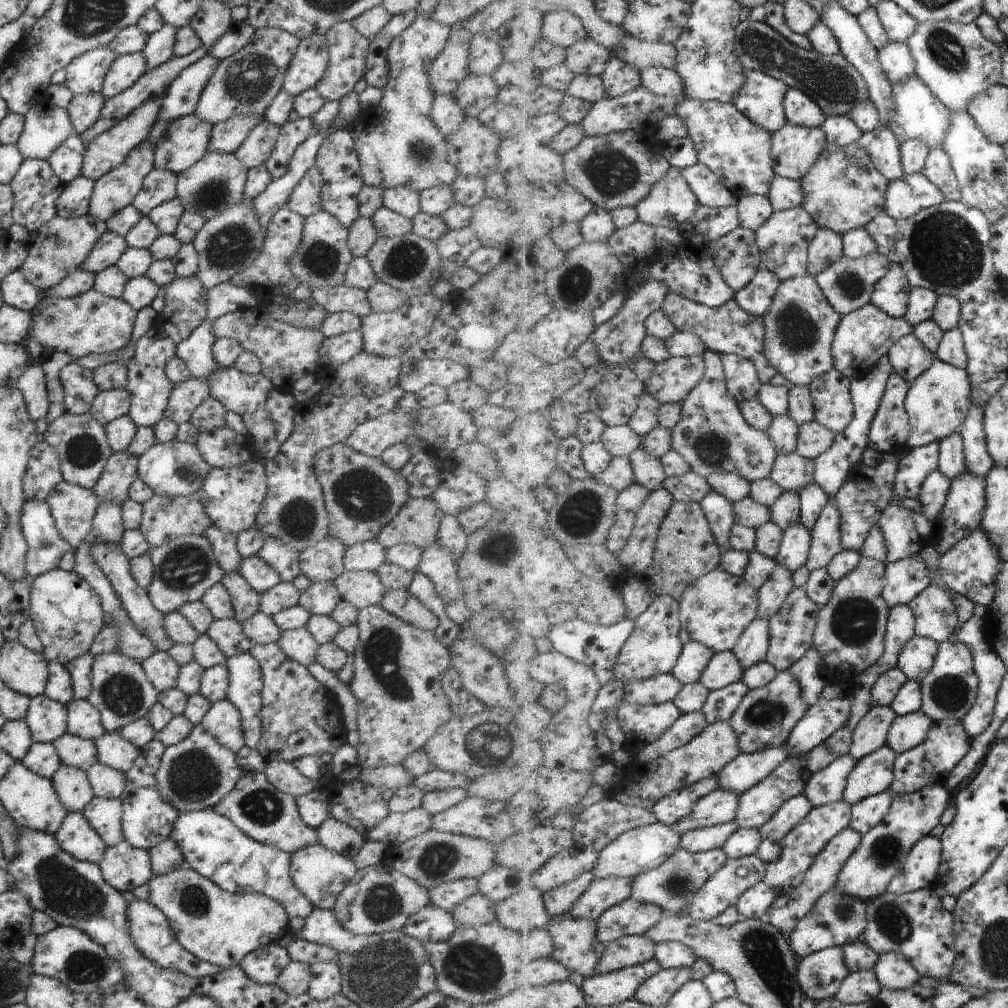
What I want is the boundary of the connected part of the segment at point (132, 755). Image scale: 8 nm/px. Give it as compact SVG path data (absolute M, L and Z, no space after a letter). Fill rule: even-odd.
M118 731L104 733L93 740L97 750L97 761L126 774L135 758L138 758L139 748L124 740Z

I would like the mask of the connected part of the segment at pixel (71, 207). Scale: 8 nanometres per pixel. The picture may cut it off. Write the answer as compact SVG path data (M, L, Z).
M80 175L65 185L56 201L56 217L76 218L88 215L94 183L92 179Z

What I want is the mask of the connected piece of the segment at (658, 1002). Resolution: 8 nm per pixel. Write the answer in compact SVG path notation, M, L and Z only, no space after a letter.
M687 968L666 969L646 981L636 998L648 1006L668 1006L674 995L694 979L694 970Z

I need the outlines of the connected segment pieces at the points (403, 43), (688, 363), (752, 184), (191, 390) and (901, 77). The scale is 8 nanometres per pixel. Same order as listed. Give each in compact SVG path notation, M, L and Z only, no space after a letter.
M416 8L414 22L397 35L388 49L387 61L389 76L386 86L381 90L383 98L376 106L362 110L358 118L350 126L351 134L356 144L356 154L360 162L362 182L364 185L379 187L380 189L409 186L420 192L436 186L451 186L458 178L459 172L450 164L446 138L438 132L432 120L432 102L436 93L429 79L432 63L446 48L452 27L426 16L422 10Z
M702 354L692 357L672 357L658 364L655 372L647 379L647 393L653 394L662 404L683 403L701 384L706 369L706 358Z
M687 98L678 110L678 118L688 124L700 160L714 170L739 199L745 196L769 196L777 170L773 164L773 134L751 119L732 102L702 101Z
M194 377L174 385L168 399L164 417L177 425L189 422L192 413L206 398L212 397L208 386Z
M890 41L890 44L879 52L882 66L893 84L900 84L918 76L918 62L908 43Z

